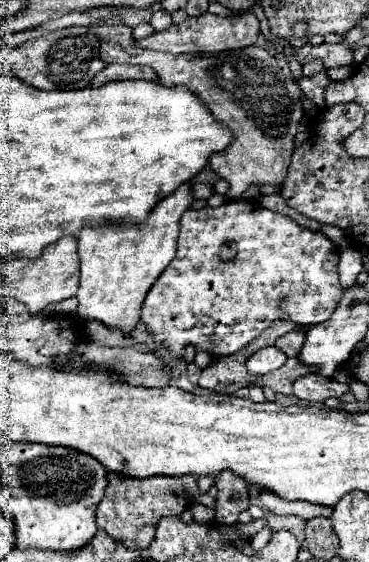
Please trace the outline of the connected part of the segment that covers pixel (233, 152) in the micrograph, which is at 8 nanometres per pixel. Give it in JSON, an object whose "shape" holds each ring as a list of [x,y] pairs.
{"shape":[[[90,25],[100,39],[100,59],[104,63],[132,63],[148,65],[156,71],[160,85],[182,85],[200,97],[210,113],[224,123],[234,141],[228,149],[212,153],[210,167],[230,183],[228,197],[240,197],[248,185],[282,183],[290,157],[294,151],[294,135],[302,121],[300,87],[290,73],[278,65],[278,59],[262,47],[244,47],[222,53],[196,53],[196,55],[170,55],[152,49],[136,47],[132,29],[126,25]]]}

